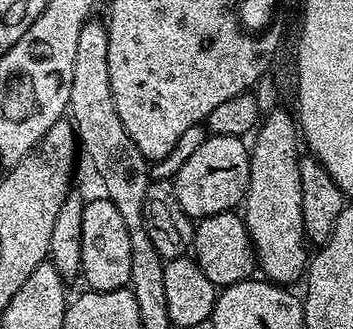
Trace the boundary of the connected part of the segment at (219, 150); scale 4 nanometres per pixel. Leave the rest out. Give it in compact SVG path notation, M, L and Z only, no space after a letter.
M209 135L208 140L186 158L182 170L178 170L174 178L178 202L193 221L205 220L219 212L231 212L248 195L250 148L244 143L239 136Z

